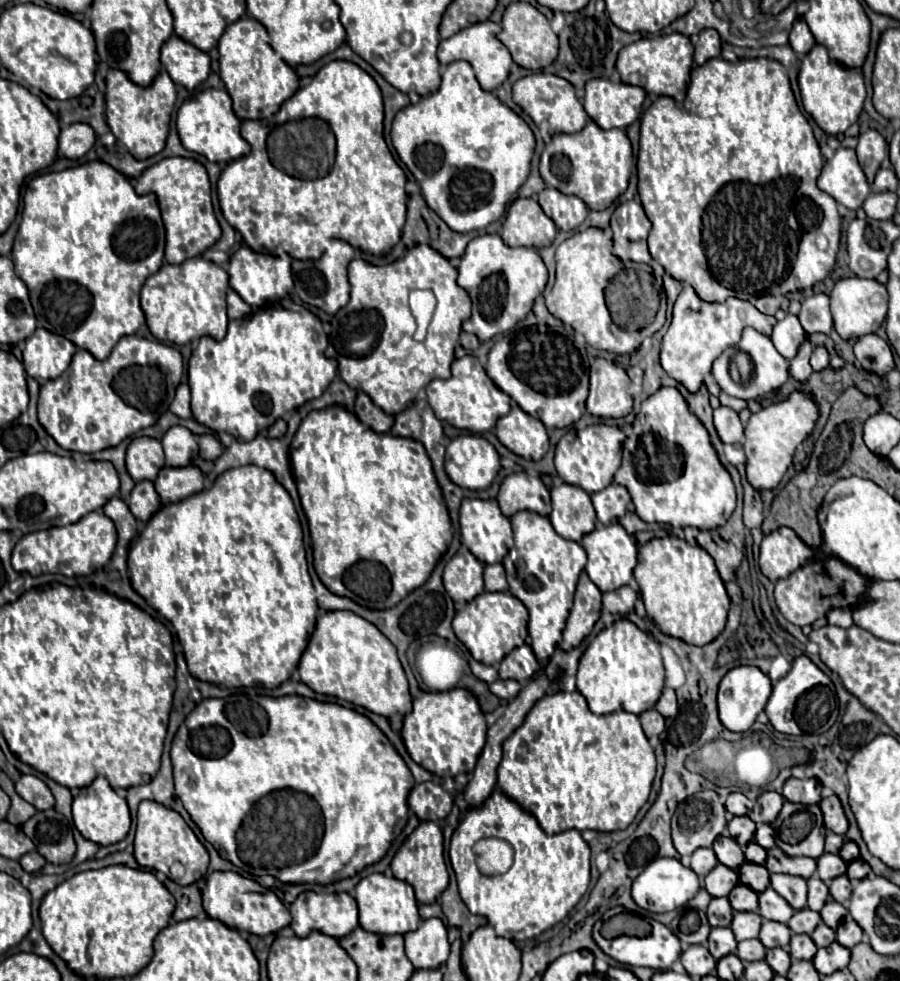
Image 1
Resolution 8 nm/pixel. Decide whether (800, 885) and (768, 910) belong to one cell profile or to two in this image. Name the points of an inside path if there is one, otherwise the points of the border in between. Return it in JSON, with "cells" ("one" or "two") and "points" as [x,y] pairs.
{"cells":"two","points":[[770,887],[780,894],[795,911]]}

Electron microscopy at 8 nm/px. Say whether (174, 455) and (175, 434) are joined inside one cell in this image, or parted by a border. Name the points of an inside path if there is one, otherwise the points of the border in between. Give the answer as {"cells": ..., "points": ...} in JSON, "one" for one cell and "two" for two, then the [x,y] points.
{"cells":"one","points":[[186,452]]}

